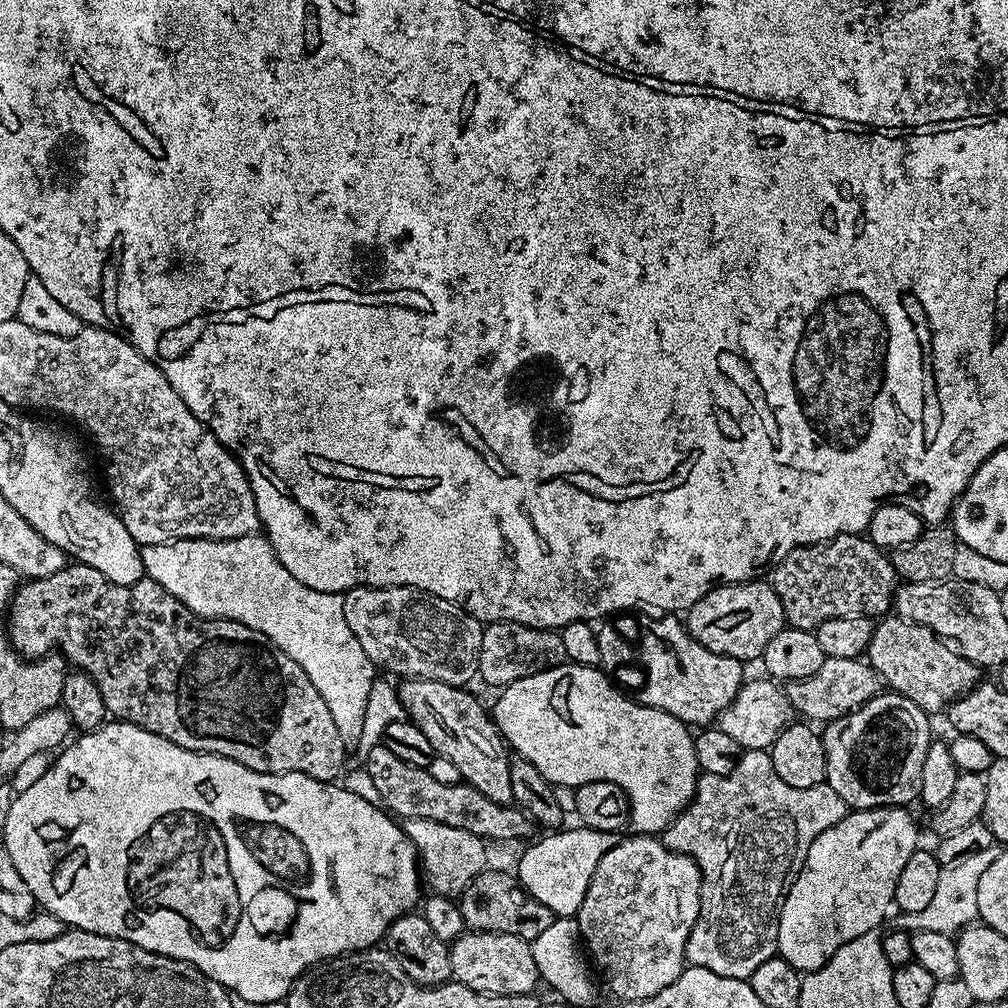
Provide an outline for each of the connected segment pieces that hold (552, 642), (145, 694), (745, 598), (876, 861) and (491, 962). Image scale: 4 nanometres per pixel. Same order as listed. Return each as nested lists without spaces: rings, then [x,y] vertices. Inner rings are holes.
[[[501,620],[489,623],[482,634],[482,650],[478,650],[478,676],[482,681],[503,690],[509,684],[551,668],[569,663],[560,632],[550,628],[531,628]]]
[[[147,578],[130,586],[104,579],[102,702],[117,721],[150,730],[191,752],[225,756],[255,772],[297,772],[332,782],[346,757],[341,725],[294,658],[242,622],[195,616],[174,594]]]
[[[753,578],[745,580],[743,584],[721,584],[709,590],[701,600],[694,602],[694,606],[688,609],[686,627],[693,638],[702,646],[706,646],[706,650],[741,662],[749,662],[748,660],[759,661],[763,657],[770,638],[781,632],[786,623],[782,602],[779,601],[771,583],[764,581],[763,584],[760,578]]]
[[[907,807],[866,808],[849,811],[830,830],[818,834],[804,859],[804,865],[790,886],[788,899],[780,907],[778,922],[779,959],[784,960],[801,974],[819,972],[820,967],[846,942],[854,942],[867,932],[877,931],[884,920],[884,908],[894,904],[894,886],[898,886],[898,874],[910,858],[918,851],[916,824]]]
[[[469,931],[459,936],[450,944],[450,966],[455,983],[465,984],[470,986],[470,990],[491,996],[535,993],[540,980],[531,943],[510,934]]]

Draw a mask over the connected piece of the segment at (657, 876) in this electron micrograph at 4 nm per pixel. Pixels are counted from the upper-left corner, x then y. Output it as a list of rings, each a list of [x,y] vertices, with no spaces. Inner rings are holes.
[[[632,834],[632,837],[629,840],[624,840],[621,844],[612,844],[608,849],[608,853],[602,858],[602,862],[598,862],[598,866],[594,870],[594,874],[592,875],[592,881],[590,882],[590,886],[586,890],[586,898],[582,898],[582,906],[580,907],[580,911],[578,913],[578,923],[580,925],[580,934],[583,940],[583,943],[586,945],[587,951],[590,953],[592,951],[591,959],[594,961],[596,959],[596,964],[600,967],[600,972],[604,975],[604,980],[608,983],[608,988],[613,992],[614,995],[617,996],[620,1002],[625,1001],[633,1001],[633,1000],[642,1000],[649,999],[652,995],[658,994],[660,990],[662,990],[666,986],[670,986],[672,982],[674,982],[680,975],[683,974],[684,969],[686,967],[686,961],[684,959],[684,951],[686,950],[686,942],[690,938],[690,930],[694,926],[694,922],[698,918],[698,914],[700,913],[700,871],[698,870],[696,863],[689,858],[689,856],[680,856],[677,852],[671,852],[669,849],[662,843],[660,843],[659,839],[653,838],[648,834]]]

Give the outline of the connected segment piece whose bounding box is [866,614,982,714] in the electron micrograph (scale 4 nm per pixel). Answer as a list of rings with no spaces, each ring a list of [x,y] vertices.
[[[888,614],[876,624],[876,629],[872,635],[872,641],[866,653],[867,663],[880,675],[881,681],[891,691],[900,696],[910,698],[923,712],[935,714],[943,713],[951,705],[953,700],[960,696],[965,696],[967,692],[981,683],[982,672],[976,667],[974,662],[970,662],[951,643],[945,642],[935,632],[929,630],[921,624],[912,624],[908,620],[901,620],[895,614]]]

